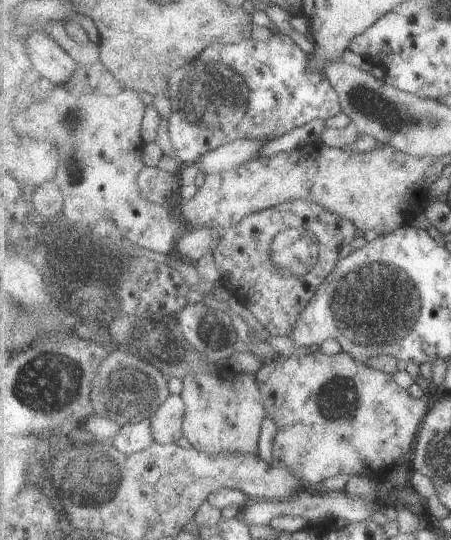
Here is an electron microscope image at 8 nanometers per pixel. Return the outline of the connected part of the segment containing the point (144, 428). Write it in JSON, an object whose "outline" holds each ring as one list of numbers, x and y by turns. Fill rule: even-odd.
{"outline":[[144,420,140,423,123,423,121,432,114,438,113,442,125,454,147,450,156,442,152,429,152,420]]}

